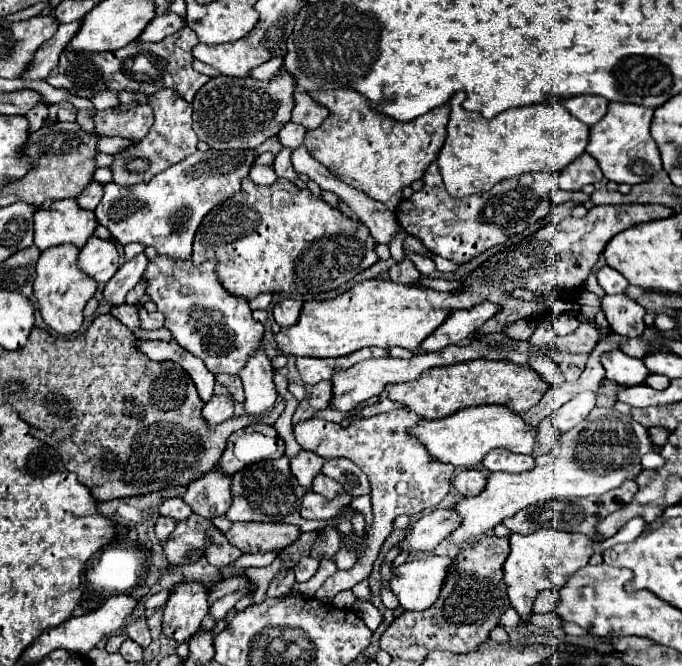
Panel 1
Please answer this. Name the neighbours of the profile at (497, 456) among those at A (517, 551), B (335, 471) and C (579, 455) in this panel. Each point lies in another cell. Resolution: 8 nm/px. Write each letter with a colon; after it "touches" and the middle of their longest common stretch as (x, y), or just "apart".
A: apart
B: apart
C: touches (515, 472)

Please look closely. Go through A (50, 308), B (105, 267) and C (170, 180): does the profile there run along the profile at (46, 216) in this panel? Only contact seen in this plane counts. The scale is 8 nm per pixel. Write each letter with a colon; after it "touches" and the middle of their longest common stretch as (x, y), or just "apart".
A: touches (62, 244)
B: touches (86, 242)
C: touches (95, 216)

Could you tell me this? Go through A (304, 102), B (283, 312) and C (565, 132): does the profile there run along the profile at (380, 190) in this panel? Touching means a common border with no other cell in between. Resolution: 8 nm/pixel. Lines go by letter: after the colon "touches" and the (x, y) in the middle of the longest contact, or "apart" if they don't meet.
A: touches (321, 106)
B: apart
C: touches (446, 131)

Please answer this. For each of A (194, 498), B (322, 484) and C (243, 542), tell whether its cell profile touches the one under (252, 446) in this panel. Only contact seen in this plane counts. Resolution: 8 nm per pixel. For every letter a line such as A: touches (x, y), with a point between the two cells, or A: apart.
A: touches (222, 472)
B: apart
C: apart

